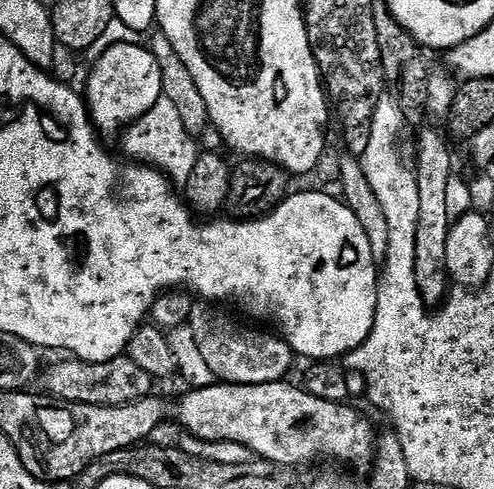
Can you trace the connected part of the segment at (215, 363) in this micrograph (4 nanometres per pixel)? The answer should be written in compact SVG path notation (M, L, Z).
M194 305L191 309L188 326L196 337L196 346L200 349L200 354L213 373L215 380L223 383L243 383L252 385L253 383L276 383L287 378L290 366L296 362L294 350L285 339L277 334L269 335L266 331L253 331L250 327L245 327L242 323L237 323L234 319L229 319L226 315L221 315L219 308L214 305Z

